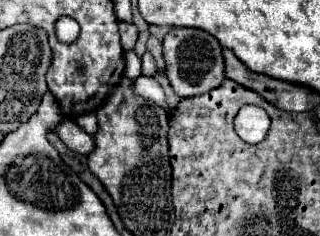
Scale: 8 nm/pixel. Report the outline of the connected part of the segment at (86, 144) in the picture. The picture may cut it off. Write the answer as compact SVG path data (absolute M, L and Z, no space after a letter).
M63 120L59 122L53 132L63 140L63 144L67 148L71 148L77 154L91 154L93 150L93 138L89 134L85 134L75 120Z

